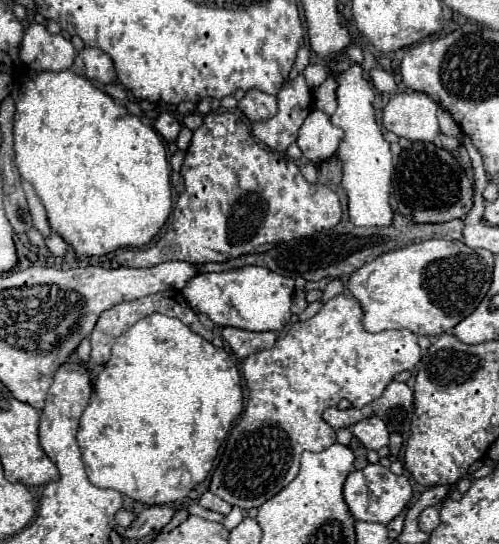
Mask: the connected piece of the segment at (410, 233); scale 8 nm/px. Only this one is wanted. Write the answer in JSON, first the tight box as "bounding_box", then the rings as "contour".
{"bounding_box":[198,158,462,282],"contour":[[[330,158],[318,166],[318,182],[332,188],[342,202],[344,214],[338,226],[330,228],[328,232],[314,234],[310,238],[300,238],[294,240],[286,246],[278,246],[266,254],[246,254],[242,258],[232,258],[230,262],[224,264],[198,264],[198,272],[224,272],[232,268],[244,268],[244,266],[264,266],[276,274],[288,276],[288,278],[304,278],[308,282],[318,282],[322,278],[346,278],[366,262],[372,262],[384,252],[398,250],[410,244],[418,244],[430,238],[448,238],[448,240],[460,240],[462,238],[462,220],[450,220],[444,224],[416,224],[408,216],[394,212],[394,220],[390,226],[370,226],[370,228],[360,228],[354,226],[348,218],[348,196],[342,188],[342,160],[340,158]]]}

